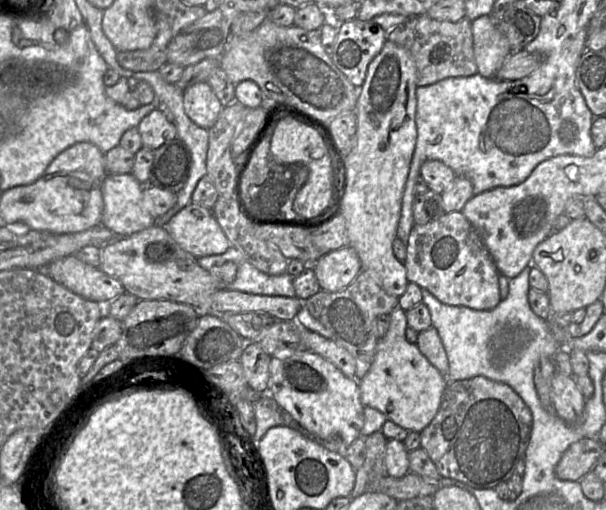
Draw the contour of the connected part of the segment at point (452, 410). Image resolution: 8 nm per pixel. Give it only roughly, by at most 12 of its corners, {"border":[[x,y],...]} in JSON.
{"border":[[450,381],[421,447],[442,477],[494,489],[528,446],[508,385]]}

